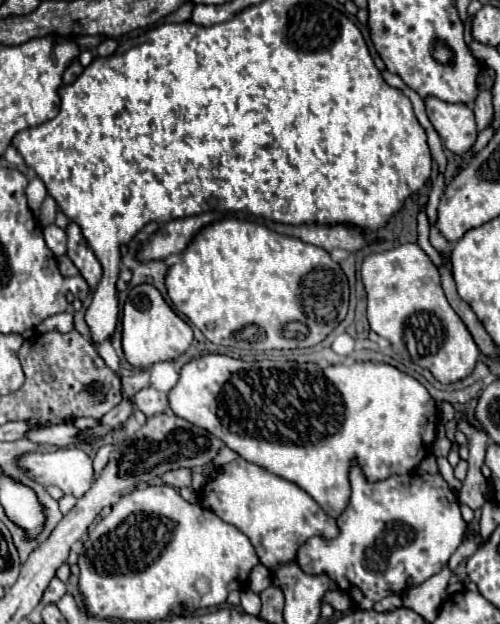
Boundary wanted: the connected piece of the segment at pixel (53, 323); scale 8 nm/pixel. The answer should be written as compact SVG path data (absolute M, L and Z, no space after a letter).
M62 312L62 314L50 316L50 318L46 318L42 324L38 324L38 328L36 328L36 332L40 332L40 334L50 332L50 330L72 332L72 330L74 330L74 316L72 316L72 312Z

